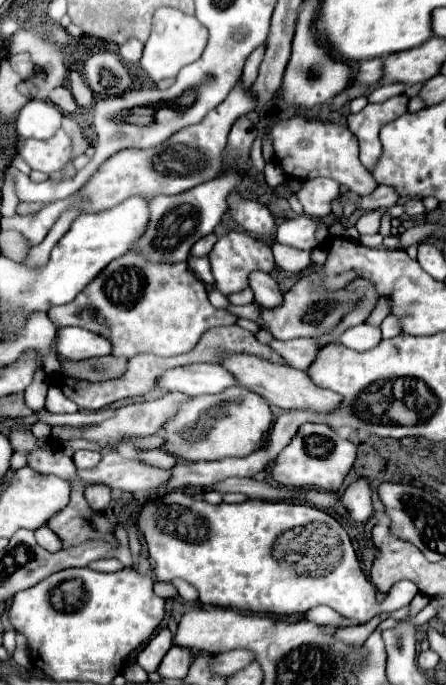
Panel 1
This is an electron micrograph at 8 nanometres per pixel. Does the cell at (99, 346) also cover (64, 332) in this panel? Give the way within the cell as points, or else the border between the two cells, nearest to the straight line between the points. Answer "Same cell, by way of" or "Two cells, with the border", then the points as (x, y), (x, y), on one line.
Same cell, by way of (81, 343)

